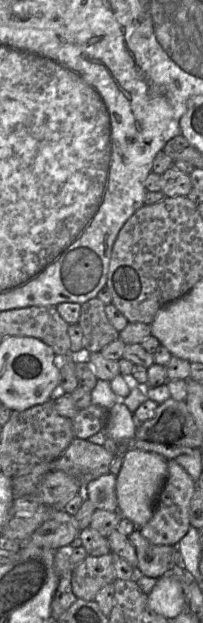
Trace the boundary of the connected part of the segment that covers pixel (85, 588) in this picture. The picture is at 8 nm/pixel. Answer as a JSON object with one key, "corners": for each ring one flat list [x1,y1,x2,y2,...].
{"corners":[[111,552,102,556,87,557,72,570,71,583,75,596,93,601,96,594,117,578,114,571,115,555]]}

